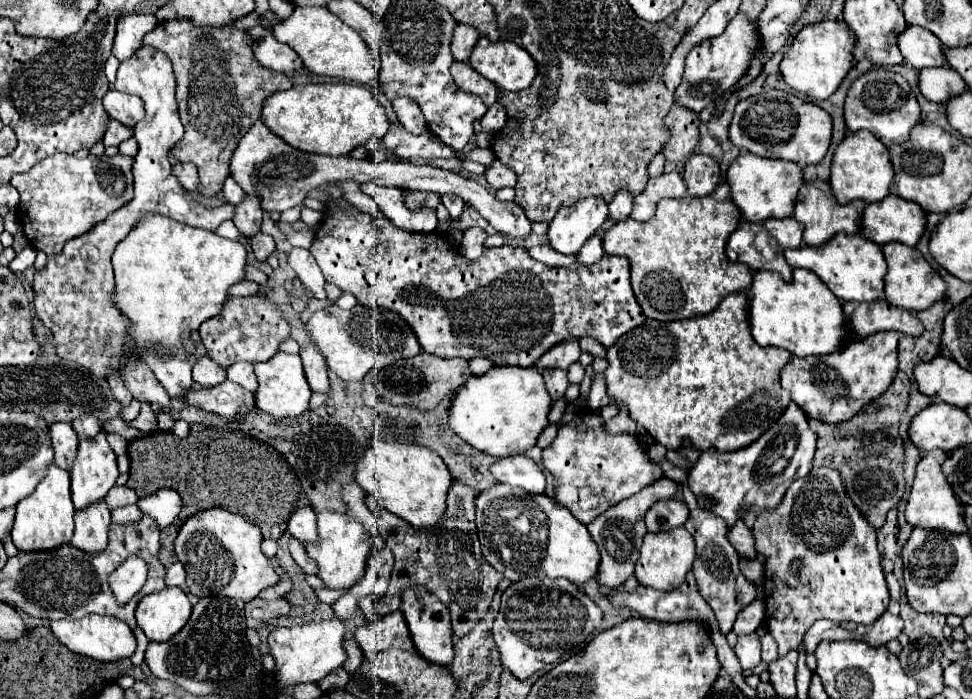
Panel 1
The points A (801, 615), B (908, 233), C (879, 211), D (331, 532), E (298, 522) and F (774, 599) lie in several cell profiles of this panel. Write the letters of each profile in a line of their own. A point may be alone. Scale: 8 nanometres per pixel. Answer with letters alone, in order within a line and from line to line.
A F
B C
D
E

